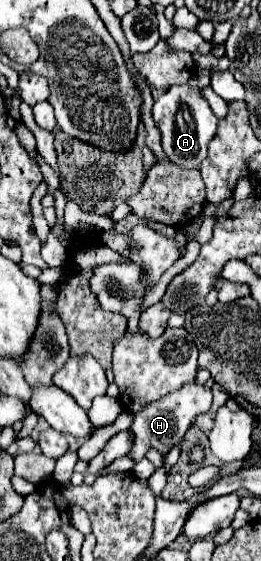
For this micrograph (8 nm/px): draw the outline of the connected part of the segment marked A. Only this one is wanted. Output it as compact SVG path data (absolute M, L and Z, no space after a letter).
M175 84L169 86L153 104L153 120L157 130L161 132L161 146L167 160L179 168L199 168L201 162L207 158L207 144L217 134L217 118L211 112L207 100L203 98L199 88L191 88L189 84Z

